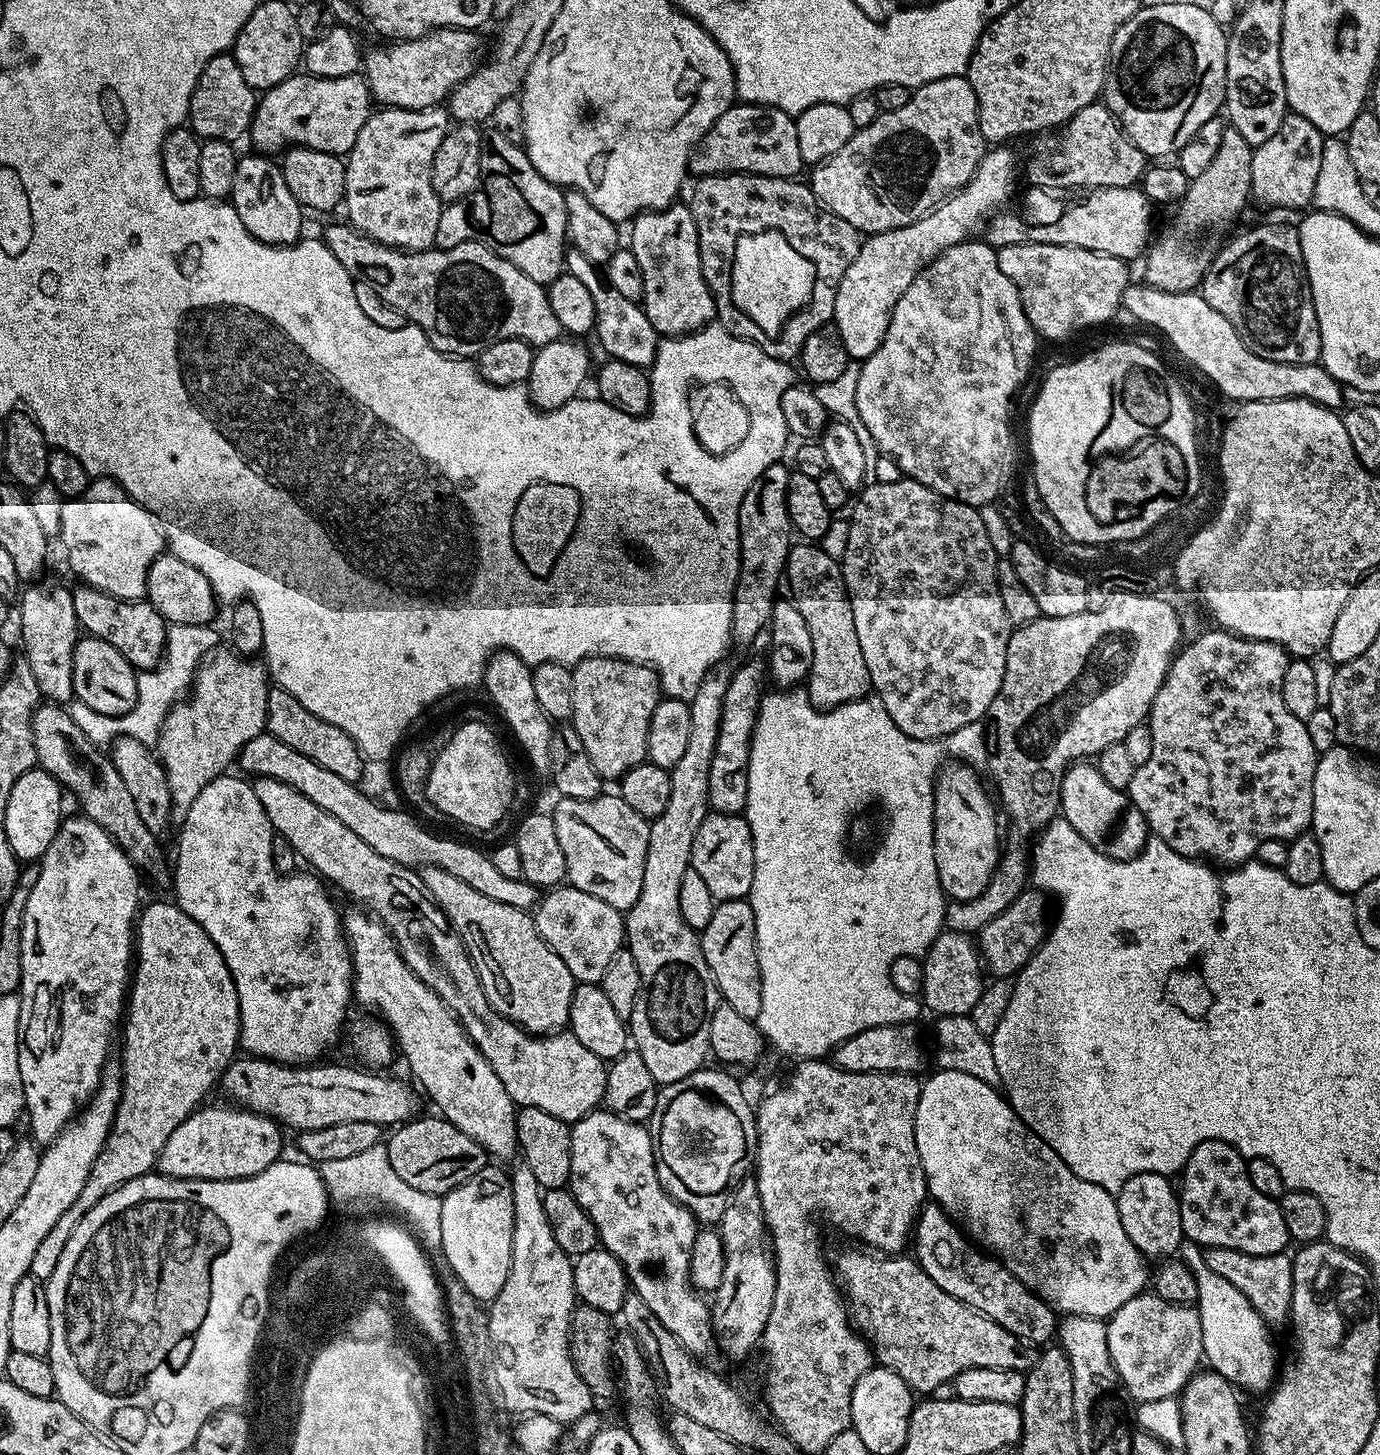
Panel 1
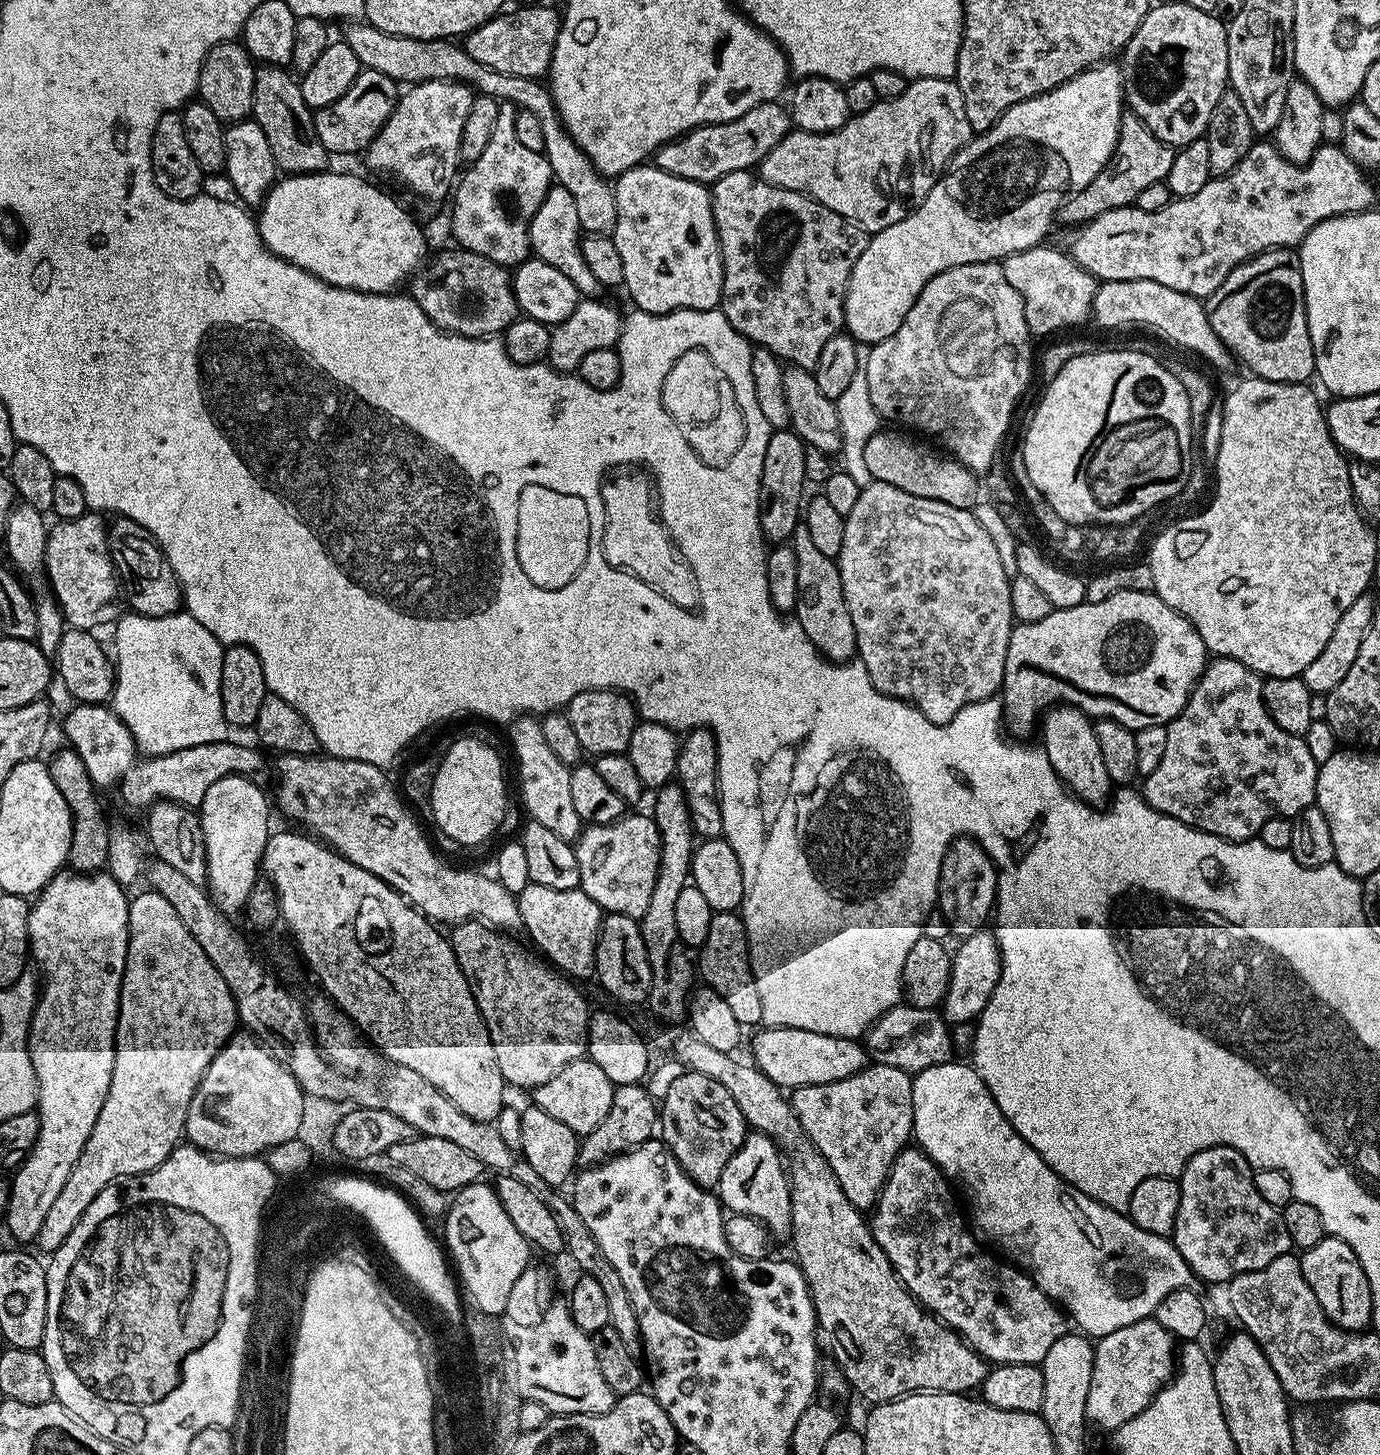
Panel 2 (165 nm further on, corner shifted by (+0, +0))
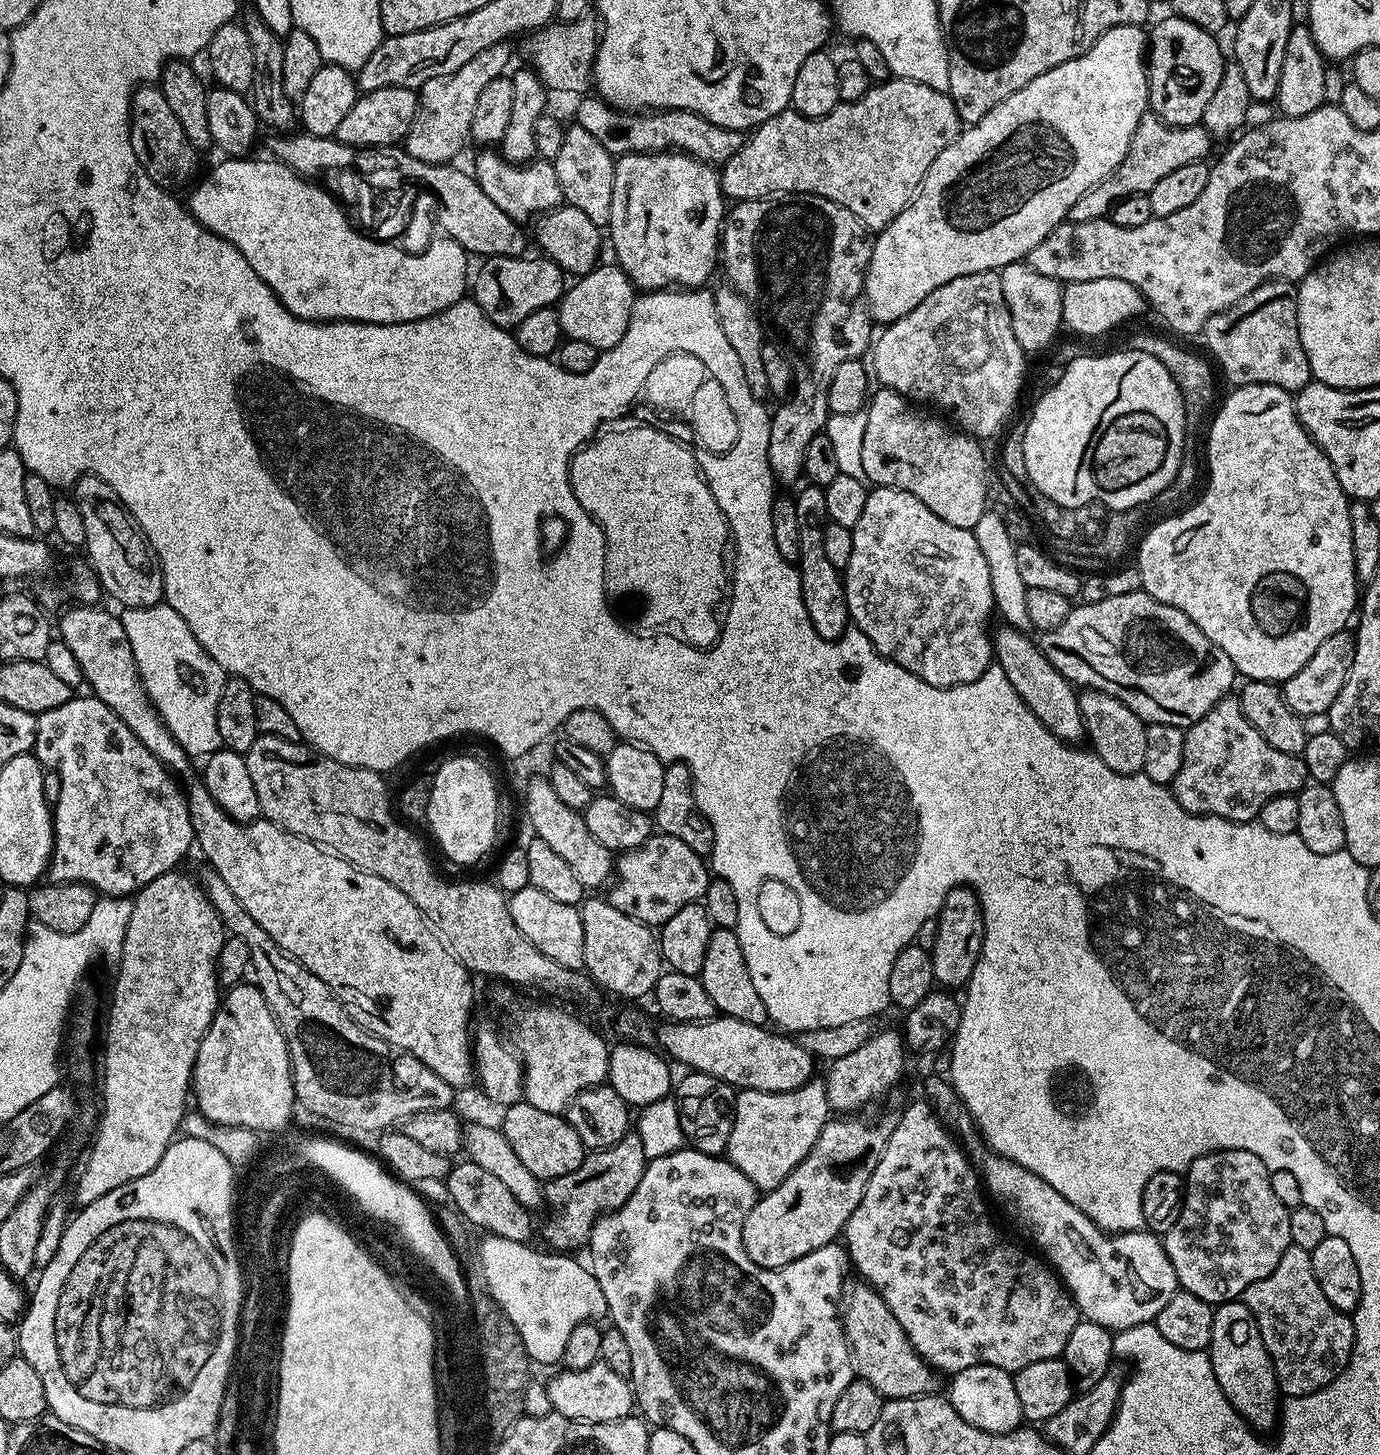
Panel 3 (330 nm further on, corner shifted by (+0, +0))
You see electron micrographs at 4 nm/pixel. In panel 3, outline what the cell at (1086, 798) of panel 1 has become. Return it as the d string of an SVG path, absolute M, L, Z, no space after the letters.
M1000 626L1000 629L995 629L992 638L992 651L995 663L1006 673L1006 678L1010 678L1010 686L1018 690L1022 702L1026 702L1026 706L1035 714L1038 722L1050 730L1050 734L1071 745L1085 739L1077 689L1040 653L1037 641L1029 633Z

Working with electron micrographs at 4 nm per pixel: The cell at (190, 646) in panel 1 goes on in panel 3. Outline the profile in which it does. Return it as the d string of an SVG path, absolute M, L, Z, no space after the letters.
M161 602L149 608L124 608L119 613L119 618L126 630L126 638L130 638L130 650L134 650L134 660L146 694L164 719L170 734L174 734L174 738L185 748L189 757L207 758L212 753L221 751L217 717L219 699L226 681L224 668L218 666L218 662L214 662L214 658L210 658L206 650L202 650L198 638L190 634L190 626L186 626L182 614L178 614L178 610L174 610L169 604Z

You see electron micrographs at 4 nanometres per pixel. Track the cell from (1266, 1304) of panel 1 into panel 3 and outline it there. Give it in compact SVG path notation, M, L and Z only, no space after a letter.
M1289 1244L1278 1266L1274 1266L1274 1270L1266 1274L1266 1278L1254 1282L1244 1291L1242 1302L1258 1322L1262 1342L1276 1371L1276 1383L1285 1397L1322 1390L1331 1380L1338 1378L1338 1374L1344 1370L1348 1359L1352 1357L1352 1347L1356 1345L1356 1327L1352 1324L1351 1315L1338 1311L1330 1302L1330 1298L1322 1294L1322 1286L1318 1286L1318 1278L1314 1278L1312 1254L1302 1250L1302 1246Z

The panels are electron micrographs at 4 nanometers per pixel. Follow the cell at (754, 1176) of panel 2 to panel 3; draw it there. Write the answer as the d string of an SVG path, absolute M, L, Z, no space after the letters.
M813 1078L798 1090L789 1092L763 1092L749 1088L737 1091L726 1159L738 1170L742 1170L742 1174L746 1174L746 1178L750 1178L750 1182L754 1182L757 1189L777 1188L786 1178L786 1174L790 1174L790 1170L794 1170L794 1166L798 1166L798 1162L802 1162L802 1158L810 1154L810 1146L818 1142L818 1134L822 1134L829 1119L828 1095L824 1089L824 1080L820 1078Z

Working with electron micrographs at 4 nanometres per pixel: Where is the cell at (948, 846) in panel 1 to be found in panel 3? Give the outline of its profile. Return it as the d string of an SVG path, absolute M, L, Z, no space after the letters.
M952 888L942 902L935 922L938 934L930 951L936 984L944 990L963 989L971 981L984 941L984 915L975 888Z

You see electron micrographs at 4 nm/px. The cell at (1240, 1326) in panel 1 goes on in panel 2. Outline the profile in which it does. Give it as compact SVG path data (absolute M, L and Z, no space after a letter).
M941 1066L938 1068L927 1068L919 1074L912 1076L912 1105L914 1106L914 1114L912 1115L912 1135L915 1143L919 1147L925 1149L927 1154L936 1165L944 1172L949 1181L953 1185L968 1188L968 1192L972 1195L972 1208L976 1211L977 1229L984 1228L984 1232L988 1236L992 1236L992 1240L996 1244L1001 1244L1008 1251L1007 1259L1012 1262L1020 1262L1024 1256L1024 1252L1028 1255L1027 1267L1030 1269L1032 1281L1040 1285L1043 1292L1047 1292L1049 1298L1054 1302L1064 1300L1063 1307L1065 1309L1072 1308L1072 1312L1076 1316L1080 1316L1079 1331L1084 1334L1103 1334L1105 1332L1113 1332L1118 1330L1122 1324L1133 1324L1139 1320L1151 1317L1154 1312L1154 1301L1157 1299L1159 1290L1171 1290L1174 1288L1183 1288L1193 1283L1194 1277L1190 1266L1182 1258L1182 1254L1176 1252L1176 1247L1171 1244L1169 1237L1152 1236L1146 1230L1136 1227L1136 1223L1132 1221L1123 1212L1114 1212L1107 1208L1104 1204L1096 1203L1094 1198L1089 1196L1081 1196L1077 1188L1066 1186L1064 1181L1059 1179L1055 1172L1051 1171L1047 1164L1043 1163L1039 1156L1035 1155L1031 1148L1027 1147L1023 1140L1019 1139L1015 1132L1008 1127L1008 1120L1005 1116L1001 1116L997 1108L992 1103L992 1095L986 1091L982 1078L976 1075L976 1069L971 1066L965 1068L952 1068L953 1066Z

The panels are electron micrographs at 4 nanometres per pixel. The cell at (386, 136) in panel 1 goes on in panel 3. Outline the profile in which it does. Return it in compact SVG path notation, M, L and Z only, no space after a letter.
M511 43L495 44L490 50L482 50L482 54L470 58L466 66L454 70L454 74L442 74L438 78L430 78L418 89L416 98L416 117L410 126L402 144L411 156L427 164L447 164L455 161L455 156L470 140L470 122L474 122L474 106L486 82L494 82L494 78L505 75L508 63L512 60Z

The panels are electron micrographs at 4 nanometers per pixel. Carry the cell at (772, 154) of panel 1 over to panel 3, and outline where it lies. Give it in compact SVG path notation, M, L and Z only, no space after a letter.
M588 94L576 108L575 123L594 134L613 157L629 156L632 152L684 152L703 164L722 166L744 145L746 136L735 128L723 128L690 110L617 110L599 95Z

